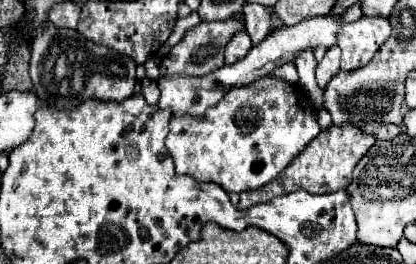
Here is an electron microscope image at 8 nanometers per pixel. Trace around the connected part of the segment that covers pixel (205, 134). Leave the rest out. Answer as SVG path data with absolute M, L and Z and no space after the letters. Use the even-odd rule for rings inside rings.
M267 76L259 82L251 82L251 86L229 90L223 102L207 110L205 118L201 120L173 114L165 146L171 152L177 174L187 174L199 182L215 182L227 192L245 192L261 188L267 182L275 180L319 132L321 126L317 122L317 114L311 108L309 100L301 94L301 90L291 82Z

